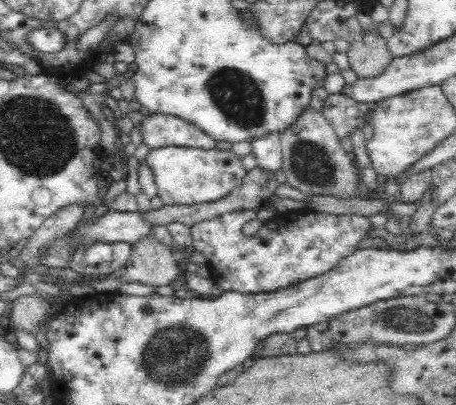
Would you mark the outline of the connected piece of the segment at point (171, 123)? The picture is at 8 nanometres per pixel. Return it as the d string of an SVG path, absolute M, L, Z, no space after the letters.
M144 115L140 121L142 141L150 149L156 147L197 147L216 149L217 140L197 126L173 115Z

